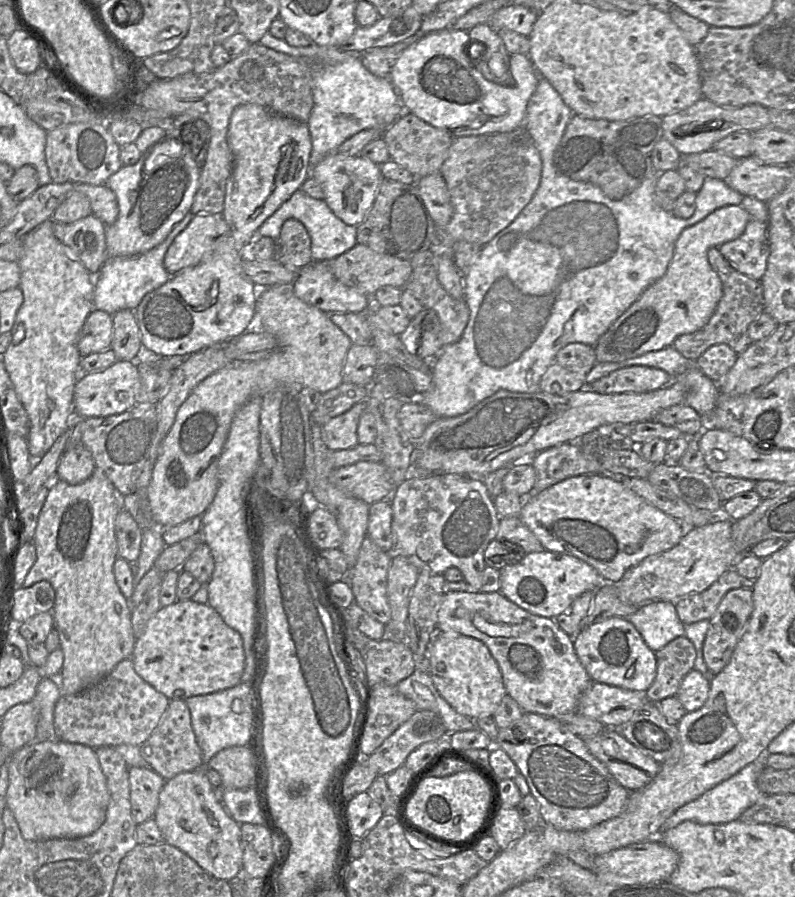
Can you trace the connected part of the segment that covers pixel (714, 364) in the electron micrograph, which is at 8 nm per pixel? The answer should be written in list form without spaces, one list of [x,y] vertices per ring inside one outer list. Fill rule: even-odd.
[[[719,343],[704,351],[695,364],[704,375],[719,383],[734,365],[736,358],[737,354],[730,346]]]

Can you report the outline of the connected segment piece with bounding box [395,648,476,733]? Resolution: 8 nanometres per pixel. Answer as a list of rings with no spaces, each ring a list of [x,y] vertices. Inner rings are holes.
[[[428,648],[426,657],[418,660],[414,672],[395,686],[401,694],[415,703],[416,710],[429,710],[436,713],[448,733],[476,728],[476,719],[469,719],[459,714],[435,688],[428,674]]]

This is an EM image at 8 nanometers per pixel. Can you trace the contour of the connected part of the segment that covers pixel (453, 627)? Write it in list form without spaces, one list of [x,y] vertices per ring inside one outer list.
[[[451,591],[443,594],[437,611],[437,630],[454,631],[481,641],[500,668],[507,695],[513,698],[525,713],[556,718],[575,712],[581,695],[591,682],[595,682],[591,680],[575,653],[574,636],[562,631],[551,618],[534,615],[520,608],[500,592]]]

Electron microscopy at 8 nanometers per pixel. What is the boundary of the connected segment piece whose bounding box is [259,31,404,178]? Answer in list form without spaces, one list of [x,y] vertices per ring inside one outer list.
[[[267,31],[263,37],[259,41],[260,44],[263,46],[266,46],[270,49],[273,49],[275,51],[285,53],[291,56],[296,56],[296,57],[306,57],[313,59],[314,63],[312,63],[312,75],[313,75],[313,87],[312,87],[312,94],[313,94],[313,100],[314,100],[314,105],[310,114],[310,117],[308,119],[307,127],[309,130],[310,138],[311,138],[311,154],[309,158],[309,174],[307,176],[310,177],[311,171],[313,168],[328,154],[333,153],[337,151],[337,148],[344,143],[348,138],[351,136],[357,134],[360,131],[367,130],[367,129],[388,129],[393,123],[404,113],[404,108],[400,102],[399,96],[396,94],[396,92],[393,89],[393,86],[389,80],[389,78],[379,78],[372,73],[370,73],[362,64],[361,59],[359,58],[360,53],[363,52],[358,52],[358,51],[343,51],[338,47],[321,47],[318,46],[314,43],[311,43],[309,46],[306,47],[293,47],[290,46],[284,39],[278,39],[271,35],[269,31]]]

